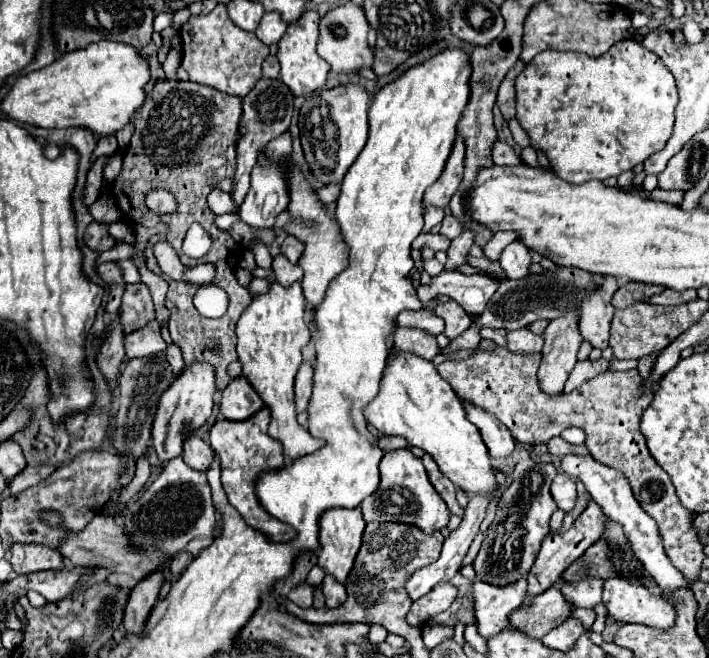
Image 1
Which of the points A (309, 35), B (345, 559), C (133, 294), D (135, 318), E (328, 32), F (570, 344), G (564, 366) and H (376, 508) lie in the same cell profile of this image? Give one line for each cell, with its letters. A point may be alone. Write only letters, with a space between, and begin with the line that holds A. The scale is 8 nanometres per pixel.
A
B
C D
E
F G
H

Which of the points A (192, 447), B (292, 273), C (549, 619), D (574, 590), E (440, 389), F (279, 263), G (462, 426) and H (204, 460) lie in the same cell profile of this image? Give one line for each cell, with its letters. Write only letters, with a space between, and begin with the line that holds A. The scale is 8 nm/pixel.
A H
B F
C
D
E G

